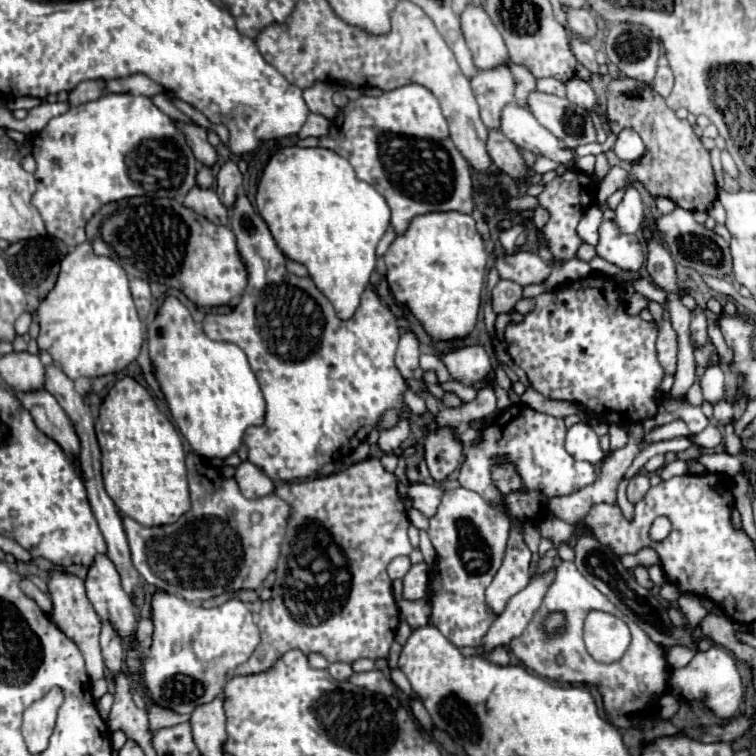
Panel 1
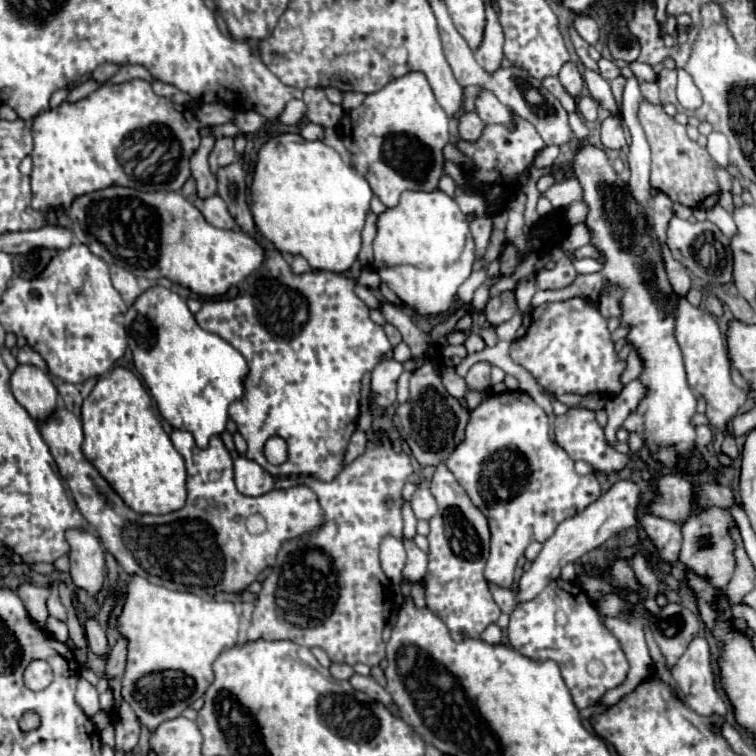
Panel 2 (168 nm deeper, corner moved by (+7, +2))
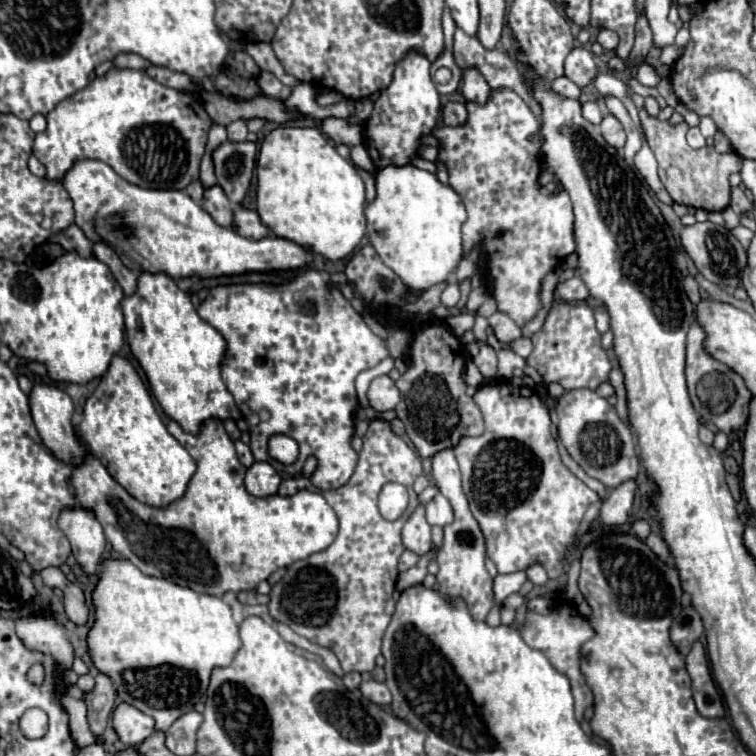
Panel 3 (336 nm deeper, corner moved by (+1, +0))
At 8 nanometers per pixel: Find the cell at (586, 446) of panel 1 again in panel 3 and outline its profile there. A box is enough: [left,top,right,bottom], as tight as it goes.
[557,390,639,488]

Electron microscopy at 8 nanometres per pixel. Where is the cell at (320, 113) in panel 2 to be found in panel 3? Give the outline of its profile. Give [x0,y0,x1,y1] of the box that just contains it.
[321,116,363,146]

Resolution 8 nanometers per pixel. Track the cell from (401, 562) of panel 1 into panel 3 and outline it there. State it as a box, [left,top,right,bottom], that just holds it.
[399,550,419,572]

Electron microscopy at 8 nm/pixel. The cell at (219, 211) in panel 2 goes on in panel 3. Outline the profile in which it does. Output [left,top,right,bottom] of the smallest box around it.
[233,206,271,240]

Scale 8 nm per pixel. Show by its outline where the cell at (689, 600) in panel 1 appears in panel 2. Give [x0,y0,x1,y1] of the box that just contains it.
[715,526,755,608]

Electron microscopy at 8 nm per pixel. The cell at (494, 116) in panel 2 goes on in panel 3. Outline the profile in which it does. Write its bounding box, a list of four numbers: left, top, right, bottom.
[461,70,491,104]

